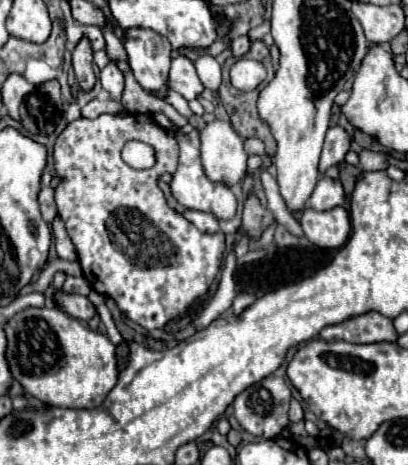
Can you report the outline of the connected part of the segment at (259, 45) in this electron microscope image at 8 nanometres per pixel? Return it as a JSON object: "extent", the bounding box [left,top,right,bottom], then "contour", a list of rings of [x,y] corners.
{"extent":[247,41,275,81],"contour":[[[251,41],[251,51],[247,53],[247,57],[261,61],[261,63],[265,65],[267,73],[269,73],[267,81],[271,81],[271,79],[273,79],[275,71],[273,71],[273,65],[271,65],[271,57],[269,57],[269,47],[267,47],[267,45],[263,43],[263,41]]]}

